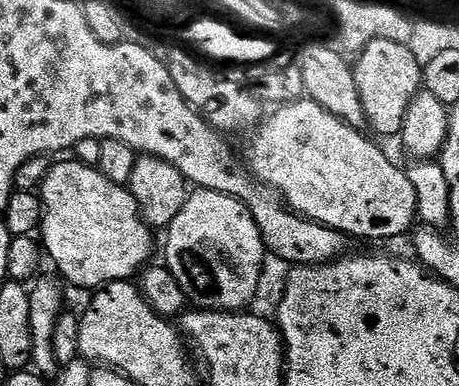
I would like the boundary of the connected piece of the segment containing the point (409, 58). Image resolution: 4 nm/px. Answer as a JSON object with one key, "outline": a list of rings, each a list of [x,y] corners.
{"outline":[[[374,38],[363,47],[354,63],[357,92],[361,92],[361,105],[365,108],[367,126],[379,134],[398,136],[403,131],[405,112],[423,86],[423,67],[413,56],[410,45],[384,38]]]}

